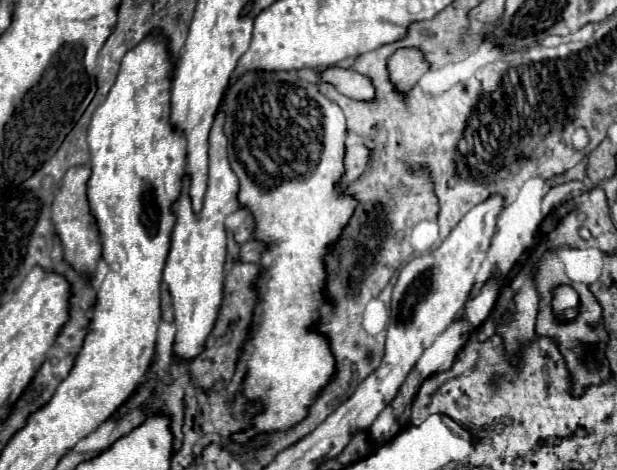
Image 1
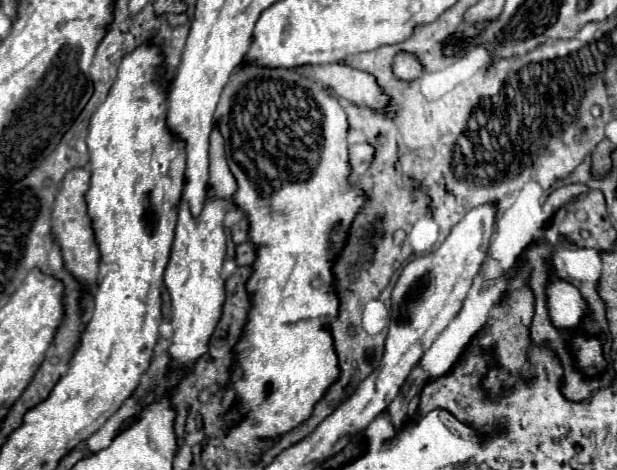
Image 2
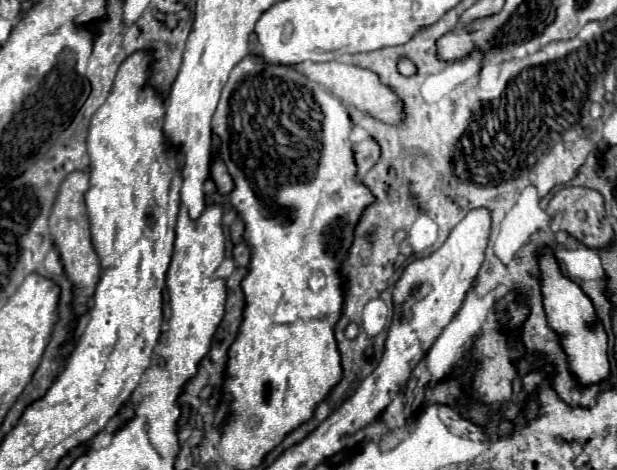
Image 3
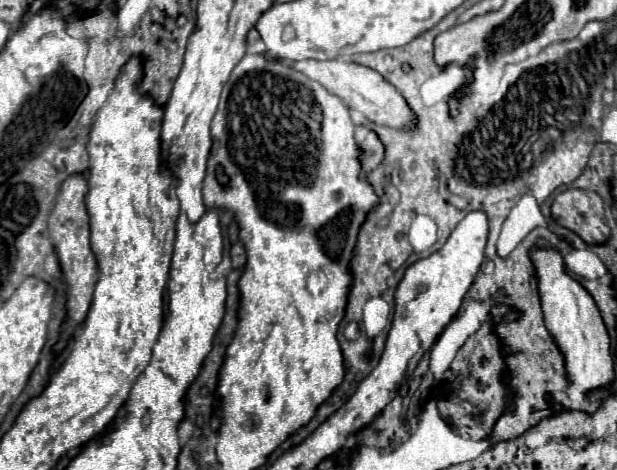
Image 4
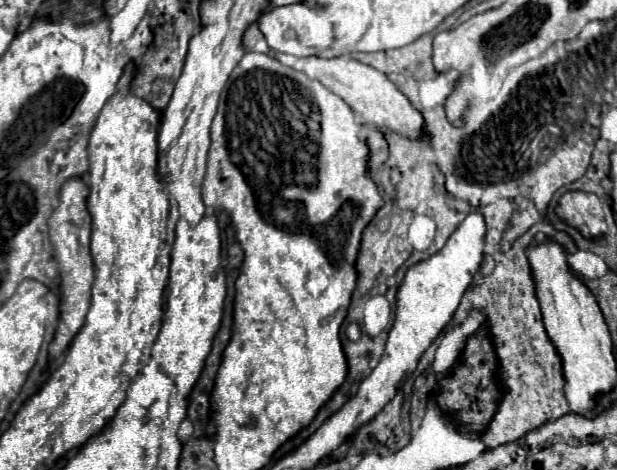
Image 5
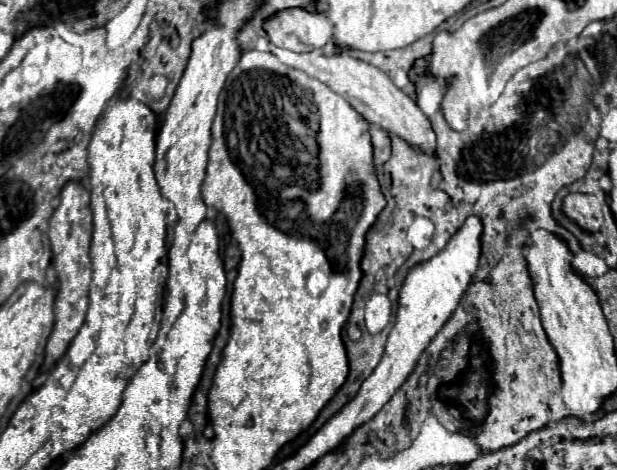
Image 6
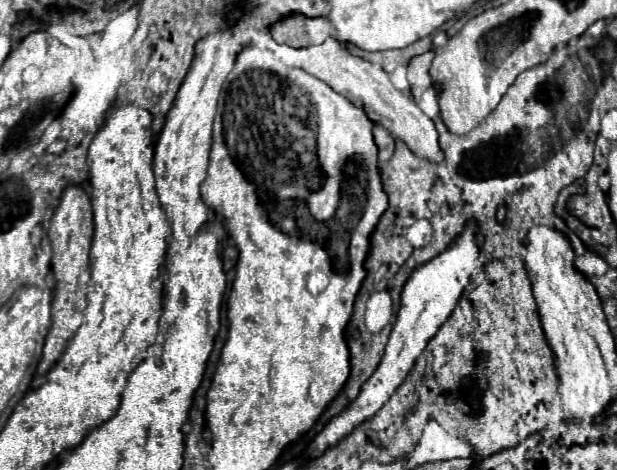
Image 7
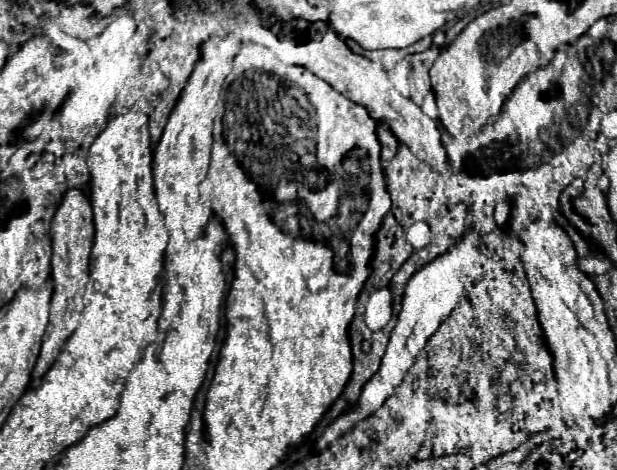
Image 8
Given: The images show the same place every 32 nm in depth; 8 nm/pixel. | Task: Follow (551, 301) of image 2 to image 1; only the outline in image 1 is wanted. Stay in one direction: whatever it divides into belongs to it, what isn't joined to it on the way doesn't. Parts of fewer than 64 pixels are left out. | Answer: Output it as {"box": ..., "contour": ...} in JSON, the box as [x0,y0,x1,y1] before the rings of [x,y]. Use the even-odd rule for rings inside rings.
{"box":[554,286,578,320],"contour":[[[558,286],[554,292],[554,308],[556,314],[564,320],[572,320],[576,316],[576,306],[578,306],[578,294],[570,286]]]}

